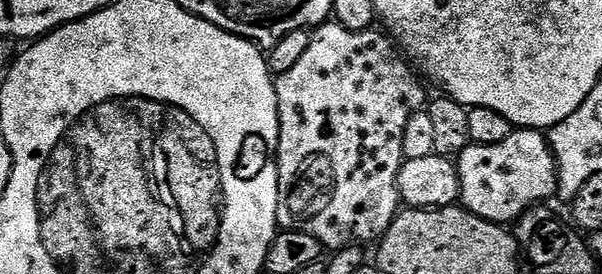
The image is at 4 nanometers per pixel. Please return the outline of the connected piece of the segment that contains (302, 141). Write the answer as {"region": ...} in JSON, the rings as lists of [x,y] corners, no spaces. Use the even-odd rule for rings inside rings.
{"region":[[[334,22],[320,24],[314,29],[309,50],[297,61],[297,66],[275,80],[275,93],[279,103],[279,201],[277,202],[277,218],[279,227],[285,232],[300,232],[317,238],[324,249],[332,253],[339,252],[342,248],[374,245],[383,239],[396,216],[401,211],[401,201],[397,190],[397,174],[403,165],[403,151],[401,150],[401,137],[405,135],[405,122],[413,114],[424,111],[429,96],[423,93],[424,81],[417,75],[416,69],[405,59],[402,51],[382,31],[368,30],[354,32],[345,26]]]}

